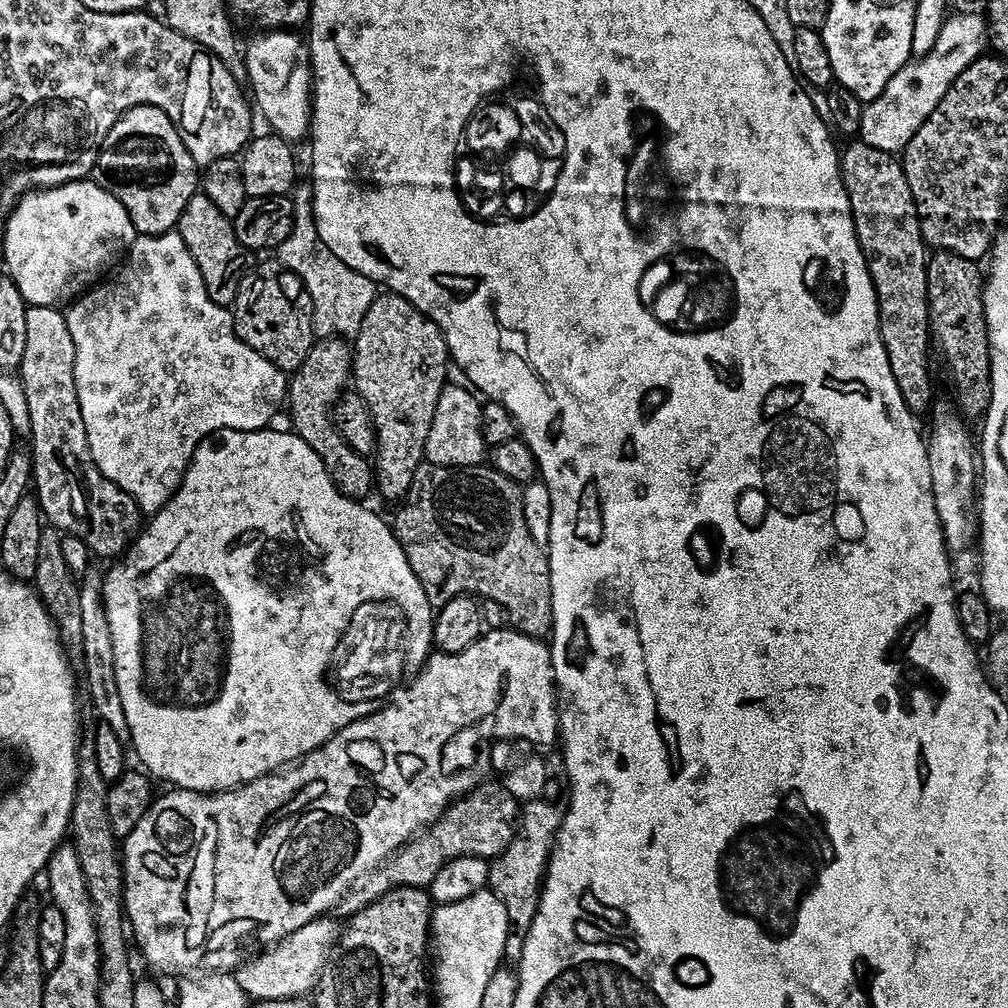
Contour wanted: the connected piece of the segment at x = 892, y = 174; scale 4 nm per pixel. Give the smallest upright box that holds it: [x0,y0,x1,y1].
[840,138,916,216]

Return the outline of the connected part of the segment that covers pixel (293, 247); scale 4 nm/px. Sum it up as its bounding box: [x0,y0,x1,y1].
[274,179,378,338]

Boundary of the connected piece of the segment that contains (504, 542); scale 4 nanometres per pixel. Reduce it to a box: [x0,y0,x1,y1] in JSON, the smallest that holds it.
[394,463,552,638]

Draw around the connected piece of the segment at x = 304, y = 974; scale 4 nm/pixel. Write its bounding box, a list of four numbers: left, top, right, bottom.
[234,918,338,1002]

